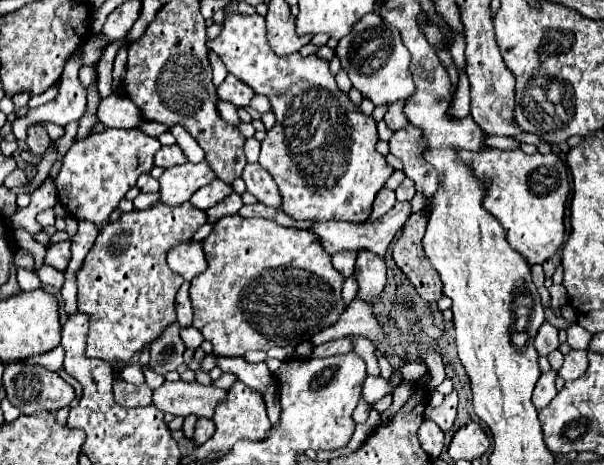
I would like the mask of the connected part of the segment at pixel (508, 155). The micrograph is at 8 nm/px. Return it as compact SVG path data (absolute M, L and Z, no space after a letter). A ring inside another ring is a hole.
M482 149L482 151L460 151L460 159L464 163L468 163L470 169L474 169L474 175L484 183L484 209L490 211L506 229L508 241L512 243L512 247L528 261L528 265L536 265L536 263L544 263L548 257L554 257L558 253L558 249L564 243L564 205L570 193L570 181L568 181L568 171L564 161L556 155L542 155L542 153L534 153L534 155L526 155L520 149Z

